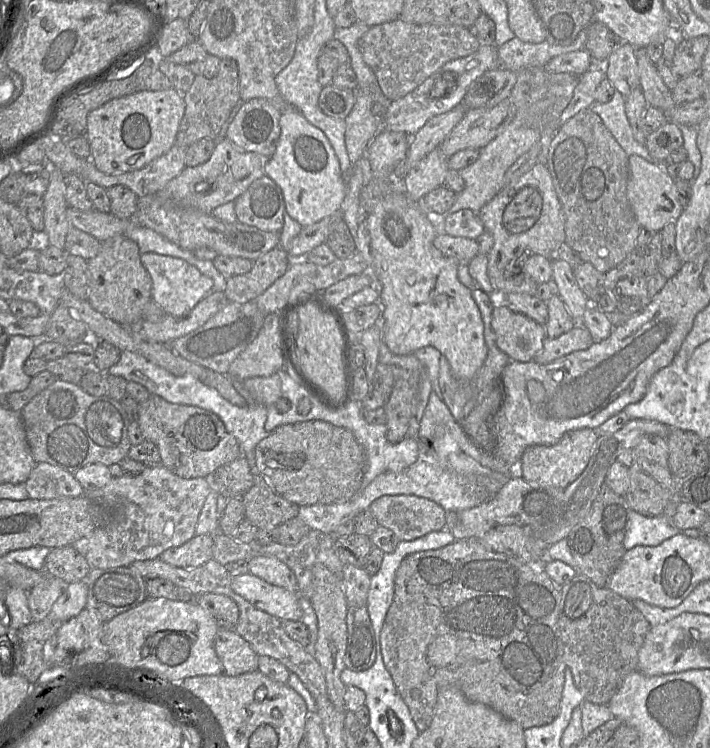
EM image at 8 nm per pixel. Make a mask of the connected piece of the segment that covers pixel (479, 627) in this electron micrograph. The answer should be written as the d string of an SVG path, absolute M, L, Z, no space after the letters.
M477 538L455 540L442 548L416 552L402 560L396 571L394 599L385 617L380 640L385 667L420 732L431 725L439 689L447 685L457 687L469 701L489 706L506 718L517 722L524 730L550 724L558 716L564 688L564 671L567 667L558 629L561 587L549 578L540 567L542 565L523 563L505 554L496 553Z

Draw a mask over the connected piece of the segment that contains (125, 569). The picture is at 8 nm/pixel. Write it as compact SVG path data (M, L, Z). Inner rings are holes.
M130 566L92 568L84 581L87 585L86 608L93 610L102 623L148 597L146 579Z

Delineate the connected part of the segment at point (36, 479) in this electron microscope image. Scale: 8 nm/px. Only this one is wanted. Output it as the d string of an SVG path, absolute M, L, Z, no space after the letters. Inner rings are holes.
M46 462L35 465L25 482L29 498L51 500L72 498L84 494L84 489L73 473Z

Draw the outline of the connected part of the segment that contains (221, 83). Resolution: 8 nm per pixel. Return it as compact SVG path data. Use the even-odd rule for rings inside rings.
M231 58L220 60L219 71L214 78L195 75L190 88L183 94L185 111L176 135L175 145L188 148L202 138L218 140L222 125L240 99L238 65Z

